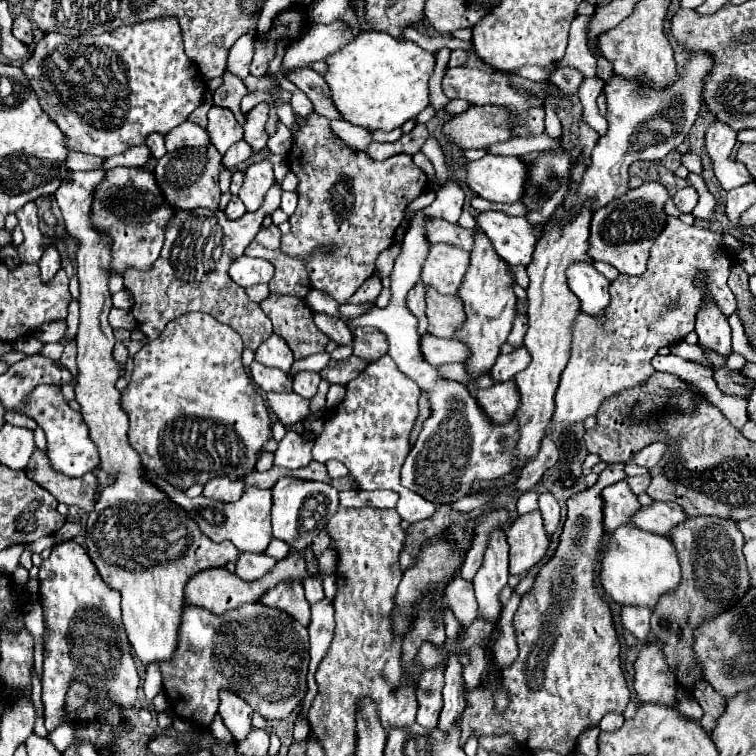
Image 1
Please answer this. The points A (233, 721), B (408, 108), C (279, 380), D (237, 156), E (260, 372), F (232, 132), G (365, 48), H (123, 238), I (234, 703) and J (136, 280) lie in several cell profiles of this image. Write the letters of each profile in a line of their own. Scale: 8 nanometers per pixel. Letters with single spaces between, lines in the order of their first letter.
A I
B G
C E
D
F
H
J

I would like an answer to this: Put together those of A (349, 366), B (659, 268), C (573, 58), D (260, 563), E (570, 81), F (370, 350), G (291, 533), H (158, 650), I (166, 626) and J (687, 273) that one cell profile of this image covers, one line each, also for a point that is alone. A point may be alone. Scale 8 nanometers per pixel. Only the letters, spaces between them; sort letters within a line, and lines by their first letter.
A
B J
C
D
E
F
G
H I

